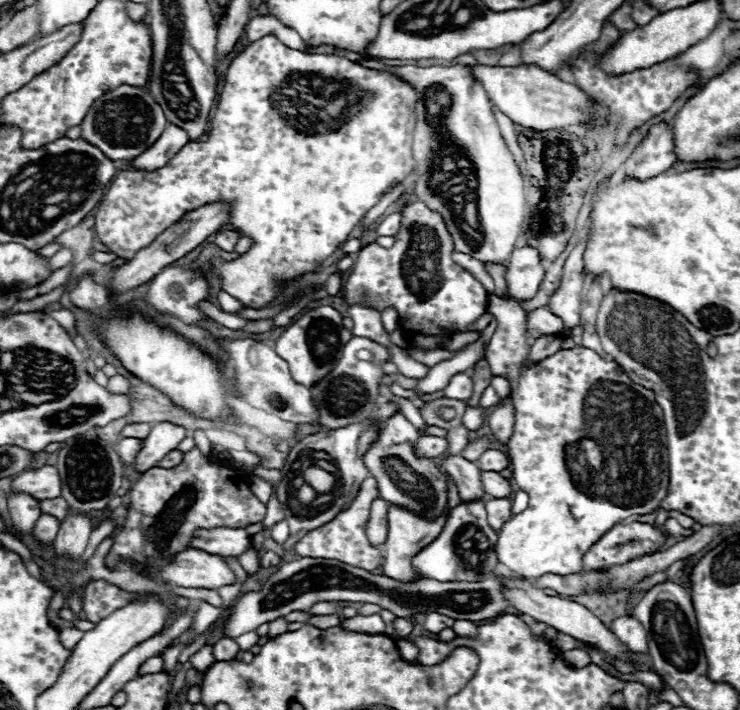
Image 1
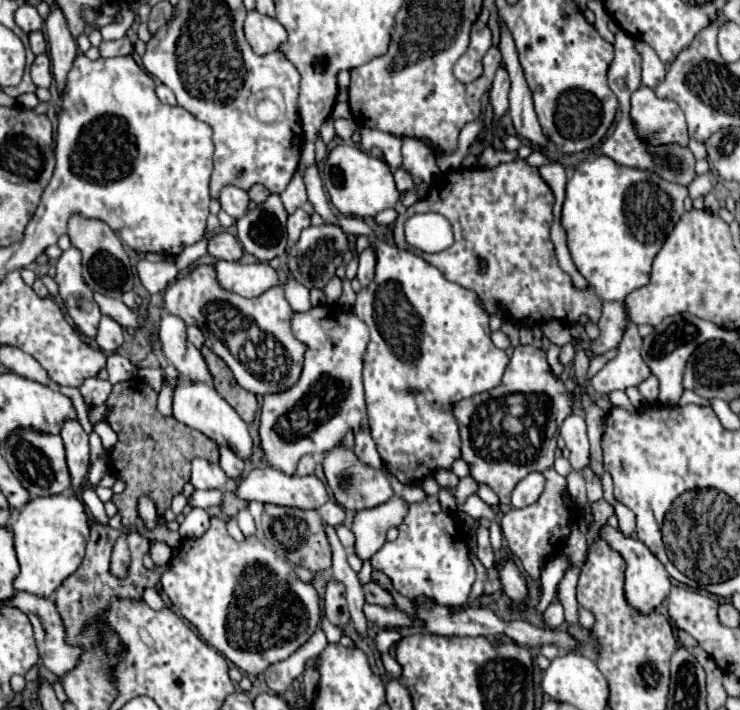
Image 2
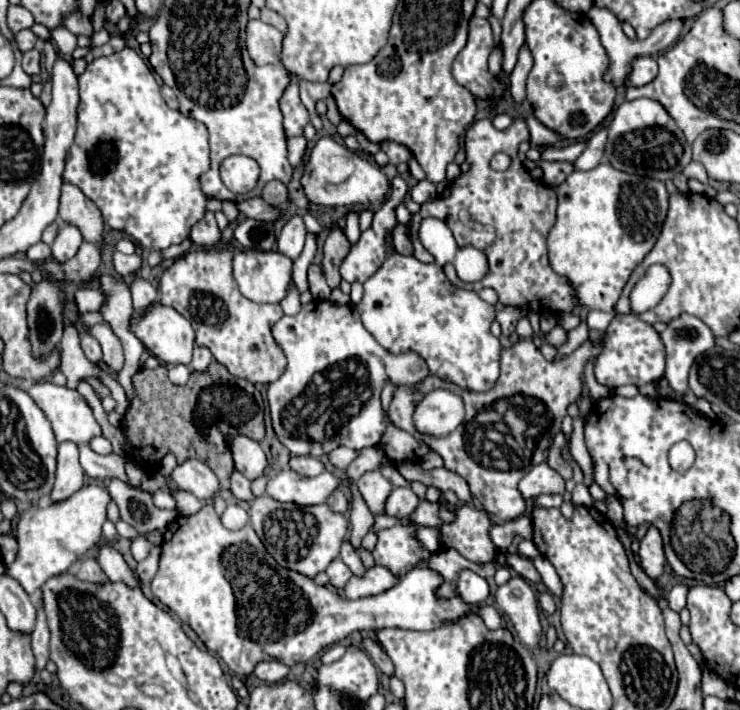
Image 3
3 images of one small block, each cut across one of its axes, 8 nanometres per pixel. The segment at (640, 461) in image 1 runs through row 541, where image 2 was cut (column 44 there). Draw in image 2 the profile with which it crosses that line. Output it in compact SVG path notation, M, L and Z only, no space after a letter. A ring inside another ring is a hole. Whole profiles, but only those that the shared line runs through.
M76 496L34 498L24 506L14 524L14 548L20 562L20 574L14 578L14 588L50 598L54 590L82 564L88 542L88 516L84 502Z

